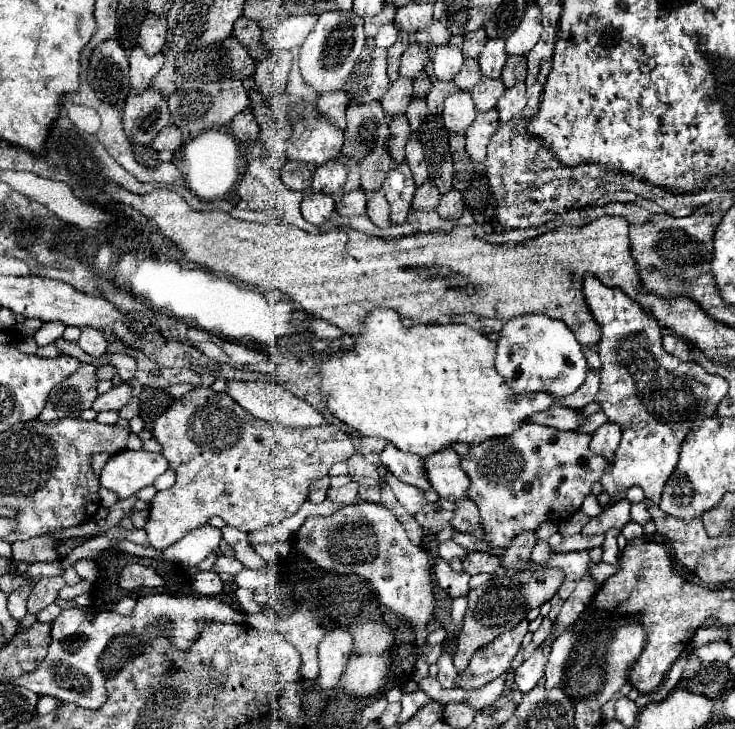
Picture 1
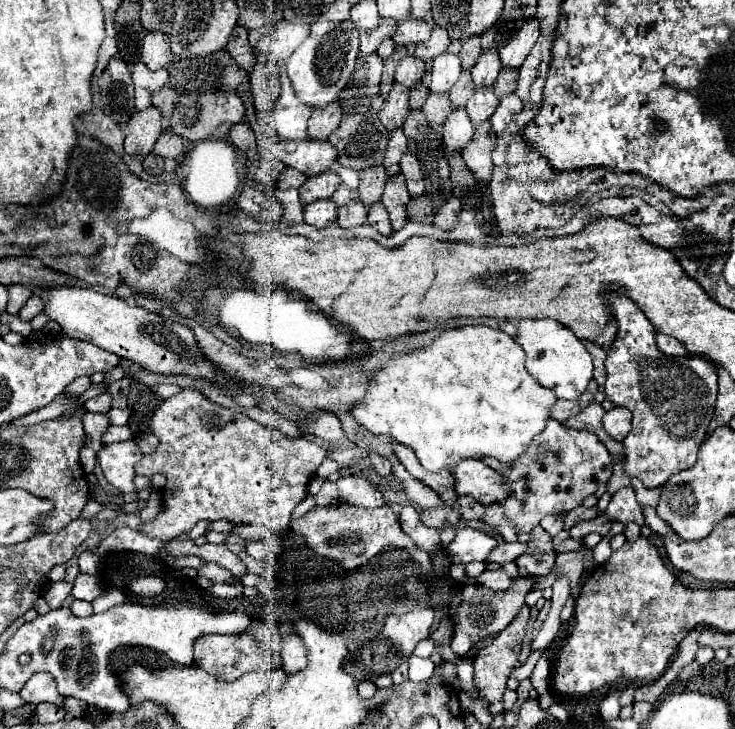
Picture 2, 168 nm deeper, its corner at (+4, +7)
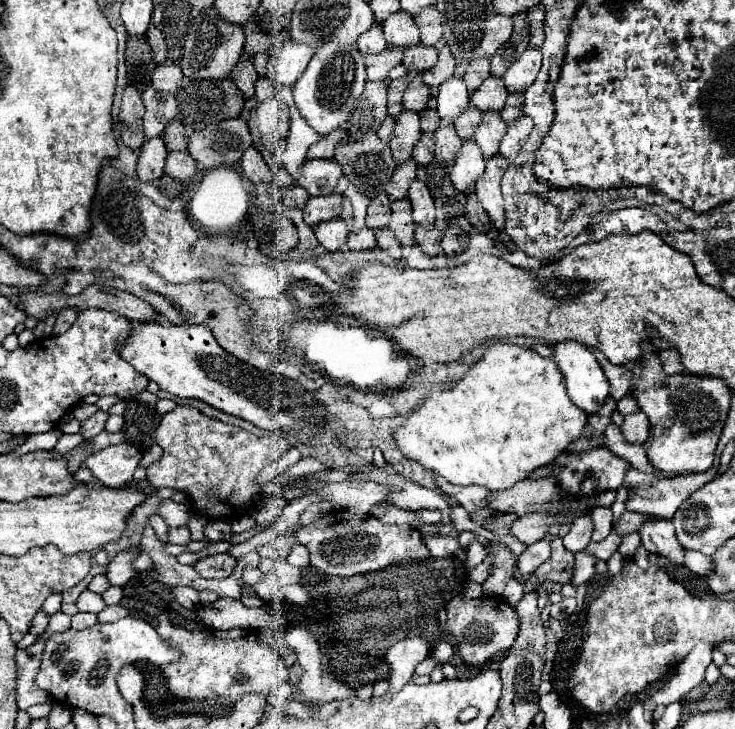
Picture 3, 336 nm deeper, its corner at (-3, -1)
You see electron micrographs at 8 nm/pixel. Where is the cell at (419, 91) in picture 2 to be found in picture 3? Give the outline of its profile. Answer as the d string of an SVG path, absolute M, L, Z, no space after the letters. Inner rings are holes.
M426 108L424 112L420 112L420 124L422 124L424 134L434 134L436 126L440 126L438 112L434 108Z

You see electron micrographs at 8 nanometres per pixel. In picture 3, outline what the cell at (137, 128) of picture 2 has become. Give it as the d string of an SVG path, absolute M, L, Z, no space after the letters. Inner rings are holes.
M162 138L146 140L138 152L138 178L140 182L154 182L164 176L164 162L166 162L166 146Z

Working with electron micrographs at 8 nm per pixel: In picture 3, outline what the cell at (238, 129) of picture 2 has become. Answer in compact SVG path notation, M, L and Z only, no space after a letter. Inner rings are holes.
M252 146L244 152L244 176L248 176L248 180L252 184L262 184L262 182L272 182L272 170L268 168L268 164L264 162L264 158L260 156L260 152Z

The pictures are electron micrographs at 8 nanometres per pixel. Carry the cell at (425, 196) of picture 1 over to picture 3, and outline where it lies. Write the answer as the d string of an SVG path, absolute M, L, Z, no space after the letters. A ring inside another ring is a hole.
M416 226L416 232L414 232L414 240L416 244L422 248L422 252L426 256L438 256L442 254L442 248L440 248L440 240L442 240L442 232L436 230L436 228L424 228L424 226Z

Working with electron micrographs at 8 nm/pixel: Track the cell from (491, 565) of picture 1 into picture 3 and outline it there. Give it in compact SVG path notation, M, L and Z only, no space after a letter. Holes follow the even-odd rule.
M544 538L536 544L530 544L526 548L526 552L518 558L518 570L524 578L528 578L532 572L536 572L536 568L540 564L544 564L550 558L550 540Z

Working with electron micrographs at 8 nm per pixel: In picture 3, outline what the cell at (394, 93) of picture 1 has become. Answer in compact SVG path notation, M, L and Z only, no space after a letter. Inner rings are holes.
M402 112L400 118L396 120L394 138L390 140L390 150L392 150L392 156L398 166L412 156L412 148L416 146L420 136L422 136L422 132L420 132L418 114L416 112Z

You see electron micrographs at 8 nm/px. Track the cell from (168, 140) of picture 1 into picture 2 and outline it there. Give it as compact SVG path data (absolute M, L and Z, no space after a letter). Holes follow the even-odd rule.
M163 130L161 136L157 138L157 144L153 148L155 154L159 156L165 156L165 158L173 158L173 160L179 160L183 158L187 150L187 144L181 136L177 136L173 130Z

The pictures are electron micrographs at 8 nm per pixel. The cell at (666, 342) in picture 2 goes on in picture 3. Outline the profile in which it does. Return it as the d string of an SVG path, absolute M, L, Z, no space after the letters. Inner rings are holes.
M664 350L660 352L660 362L662 362L662 370L664 374L672 376L672 374L682 374L682 364L680 364L680 356L674 350Z

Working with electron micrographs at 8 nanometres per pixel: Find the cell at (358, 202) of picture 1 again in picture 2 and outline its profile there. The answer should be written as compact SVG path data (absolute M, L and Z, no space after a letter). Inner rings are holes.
M357 200L357 202L349 202L349 204L341 206L341 208L339 208L337 222L339 222L343 228L365 224L365 222L367 222L367 206L359 204L359 200Z

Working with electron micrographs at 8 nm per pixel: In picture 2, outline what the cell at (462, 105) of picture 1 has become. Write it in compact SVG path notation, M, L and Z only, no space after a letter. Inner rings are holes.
M451 108L445 124L443 124L443 140L447 146L447 154L461 152L467 142L473 138L473 124L465 112L465 108Z

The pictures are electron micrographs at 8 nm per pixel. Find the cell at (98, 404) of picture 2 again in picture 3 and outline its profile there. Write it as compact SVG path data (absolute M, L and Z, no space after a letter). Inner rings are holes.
M98 410L94 416L90 416L88 420L82 422L82 426L80 426L80 436L82 436L84 440L88 440L88 438L94 438L96 434L100 434L100 432L104 430L106 418L108 418L108 412Z

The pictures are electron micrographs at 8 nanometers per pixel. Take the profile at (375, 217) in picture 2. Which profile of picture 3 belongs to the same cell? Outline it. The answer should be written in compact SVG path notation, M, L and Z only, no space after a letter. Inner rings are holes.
M388 228L376 230L376 240L378 240L378 248L388 252L394 260L402 260L402 246Z

